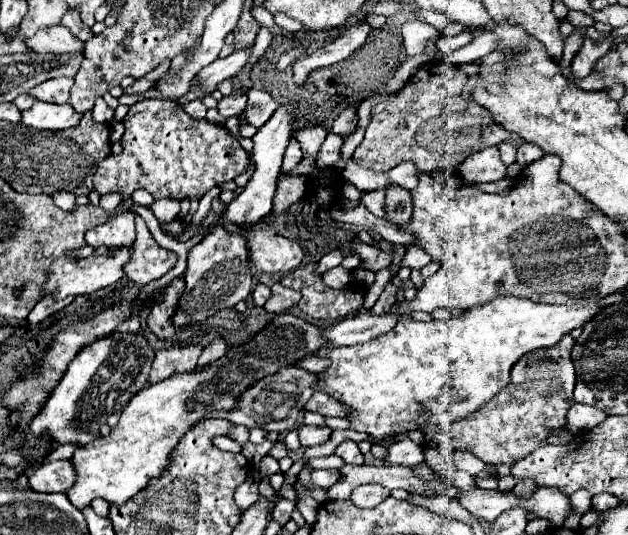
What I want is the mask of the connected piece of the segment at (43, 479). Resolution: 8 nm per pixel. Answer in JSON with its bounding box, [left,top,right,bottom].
[28,460,74,492]

